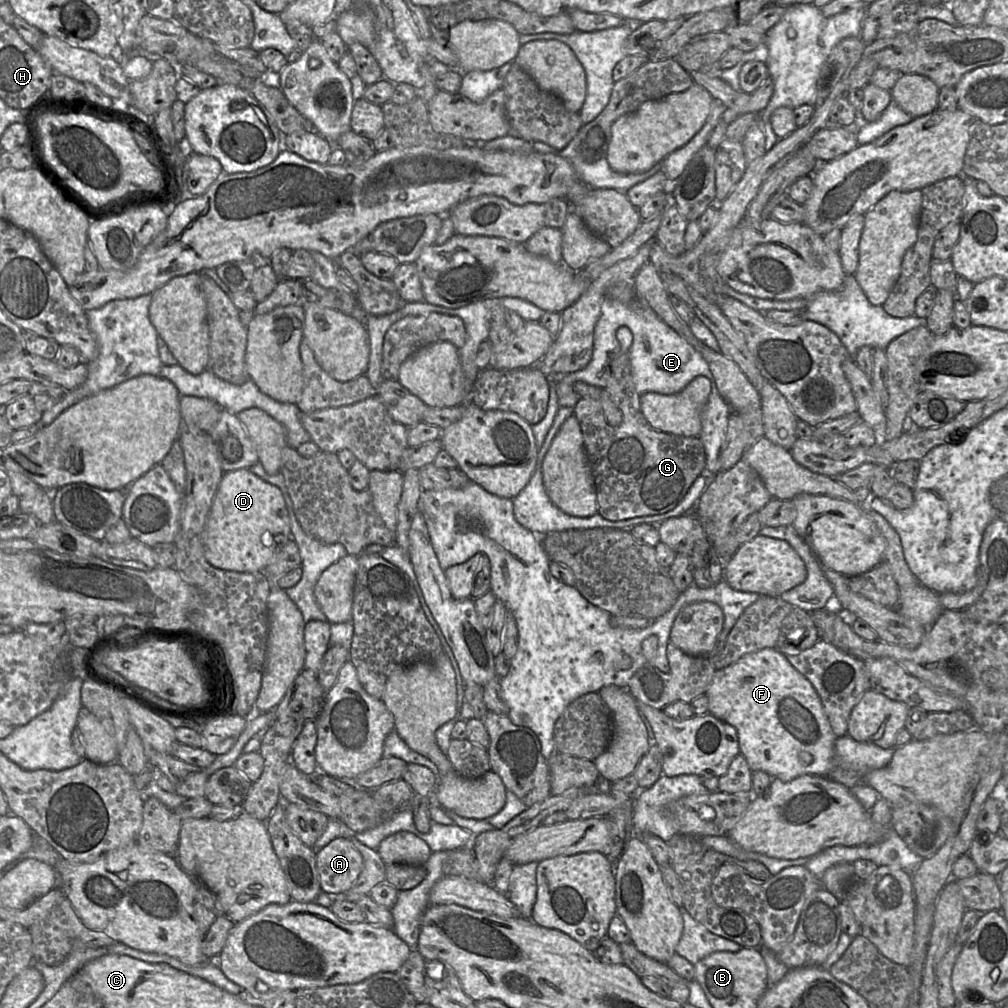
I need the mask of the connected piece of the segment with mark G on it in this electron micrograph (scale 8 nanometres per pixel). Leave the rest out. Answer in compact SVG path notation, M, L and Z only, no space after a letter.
M620 327L616 331L616 338L620 351L609 354L610 378L603 389L620 410L621 423L610 426L598 400L581 397L574 407L594 479L598 513L610 521L664 514L673 510L695 479L706 472L705 449L699 437L662 432L646 420L631 375L628 356L632 344L631 331L627 327Z

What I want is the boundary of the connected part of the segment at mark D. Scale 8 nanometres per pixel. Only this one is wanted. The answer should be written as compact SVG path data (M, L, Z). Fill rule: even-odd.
M247 468L224 472L202 536L207 562L226 571L261 572L289 539L291 523L281 490Z

